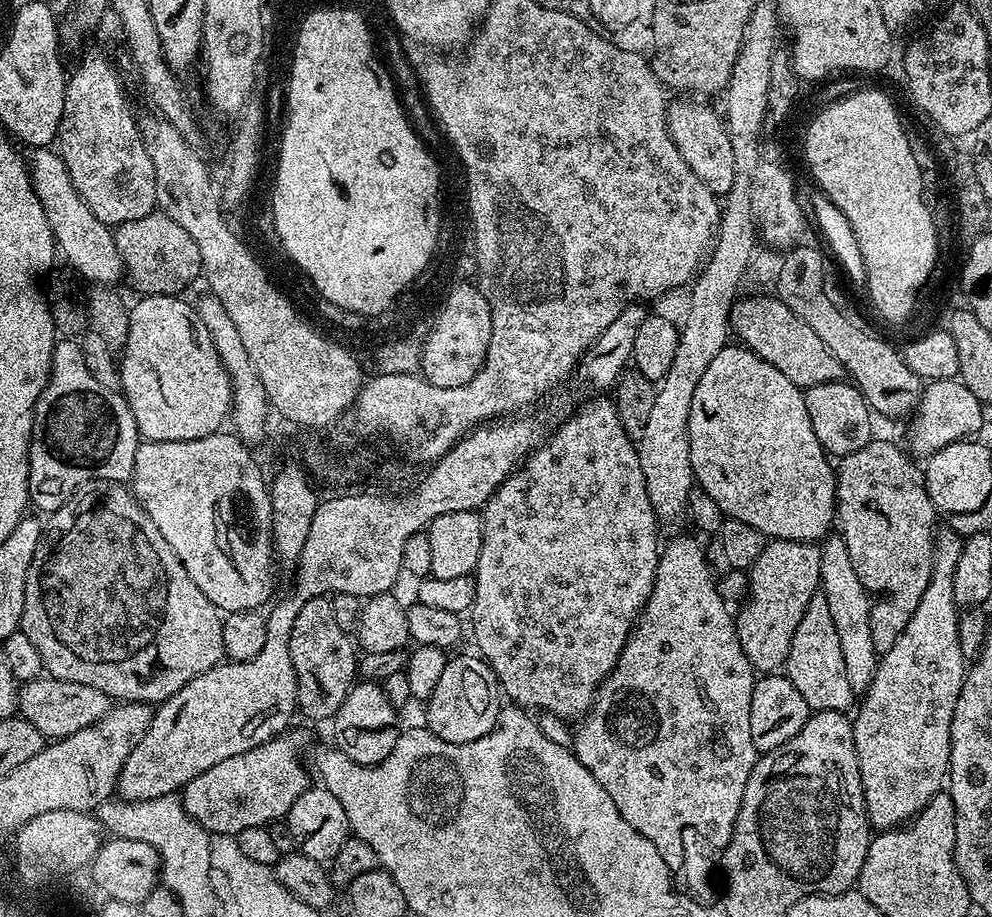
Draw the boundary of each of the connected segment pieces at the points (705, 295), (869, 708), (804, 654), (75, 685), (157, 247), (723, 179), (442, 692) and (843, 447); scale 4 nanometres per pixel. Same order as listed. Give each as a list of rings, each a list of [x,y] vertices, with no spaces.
[[[712,264],[720,276],[708,276],[703,268],[691,281],[692,297],[688,300],[688,313],[684,316],[684,325],[679,325],[678,350],[674,350],[674,362],[670,362],[670,370],[663,380],[659,381],[654,398],[654,407],[646,422],[646,430],[638,441],[638,451],[642,462],[642,474],[646,478],[646,490],[650,494],[652,509],[661,521],[672,520],[675,516],[684,516],[688,506],[688,495],[694,487],[692,463],[690,462],[690,442],[688,441],[688,419],[690,418],[690,402],[694,402],[694,390],[698,390],[698,382],[702,374],[706,374],[706,366],[710,366],[714,354],[729,343],[730,317],[734,307],[732,287],[736,282],[736,272],[732,268],[724,268],[724,264]]]
[[[942,528],[936,532],[936,555],[926,594],[922,594],[922,602],[918,604],[914,618],[906,624],[906,630],[898,636],[898,642],[894,642],[894,646],[879,657],[874,678],[867,692],[863,693],[861,700],[864,701],[860,709],[858,704],[852,720],[868,823],[876,830],[891,830],[907,824],[942,791],[948,779],[950,726],[966,671],[966,659],[959,645],[960,617],[952,577],[964,540],[954,529]]]
[[[823,594],[810,602],[802,622],[792,639],[786,665],[788,681],[806,698],[812,712],[843,712],[853,707],[854,693],[850,678],[846,676],[846,658],[842,658],[842,642],[838,642],[838,630],[834,630],[834,617]]]
[[[47,674],[23,681],[18,688],[19,715],[30,721],[45,738],[73,736],[78,730],[101,720],[109,707],[109,698],[102,694],[102,690],[94,690],[94,686],[82,686],[82,682],[55,680]]]
[[[155,210],[145,217],[117,224],[114,228],[114,237],[127,279],[132,279],[141,288],[141,293],[150,296],[174,296],[183,293],[183,288],[190,287],[196,276],[198,280],[201,275],[198,242],[194,242],[194,238],[190,238],[190,234],[186,234],[186,230],[182,230],[182,226],[178,226],[178,222],[174,222],[174,218],[170,218],[164,212]]]
[[[676,98],[667,105],[666,119],[668,133],[678,146],[678,154],[686,158],[686,166],[698,174],[698,178],[711,188],[717,197],[724,198],[729,190],[736,186],[737,173],[735,170],[734,152],[731,149],[732,137],[725,121],[716,117],[716,112],[711,108],[711,103],[701,102],[696,98]]]
[[[476,654],[453,655],[446,670],[442,670],[442,678],[438,678],[438,684],[429,694],[426,707],[426,726],[438,738],[455,744],[474,742],[496,724],[496,717],[500,715],[502,707],[502,689],[487,660]]]
[[[844,380],[826,382],[822,386],[807,389],[804,392],[804,401],[806,414],[810,414],[810,426],[814,426],[814,434],[818,434],[818,442],[829,457],[849,456],[854,454],[854,450],[862,450],[862,446],[866,446],[874,439],[872,432],[874,413],[855,384]]]

